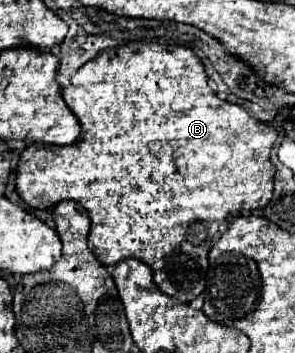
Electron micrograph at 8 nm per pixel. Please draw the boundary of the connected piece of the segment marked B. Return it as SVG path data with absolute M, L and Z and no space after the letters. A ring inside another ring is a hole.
M128 42L118 48L102 50L96 58L86 62L70 80L68 86L62 88L62 98L68 102L70 110L76 114L80 122L80 138L74 146L46 146L46 144L28 144L24 152L20 154L20 162L16 166L16 192L18 196L30 206L38 210L54 208L60 200L74 200L80 206L84 206L90 214L92 228L90 228L90 250L92 254L104 264L118 264L124 258L138 258L146 262L154 272L156 286L180 302L188 304L192 298L196 298L204 290L206 270L208 270L208 252L212 244L216 242L220 224L238 210L256 210L264 208L272 198L272 162L270 162L270 150L276 142L276 130L256 118L252 118L242 106L220 100L208 86L208 78L204 72L204 64L200 58L186 46L168 46L158 42Z

